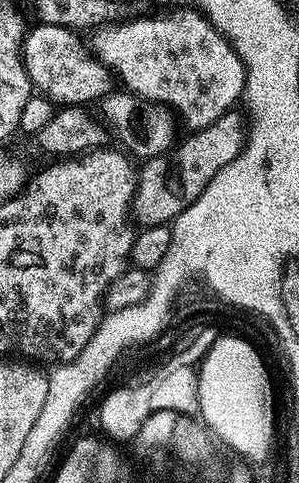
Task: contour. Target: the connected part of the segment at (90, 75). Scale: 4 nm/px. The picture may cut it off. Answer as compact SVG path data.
M35 23L22 40L22 61L31 85L56 106L90 106L112 90L112 73L78 36L73 28Z

